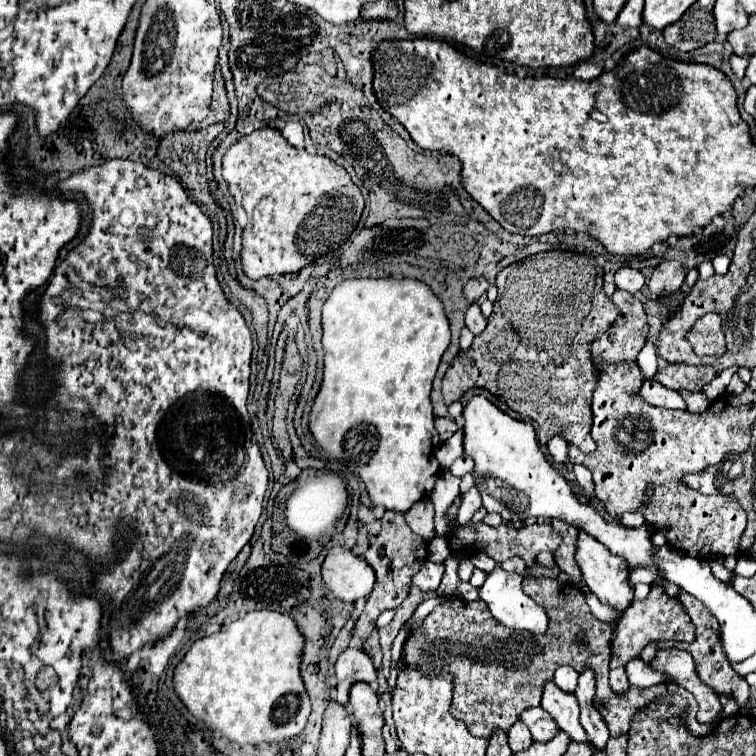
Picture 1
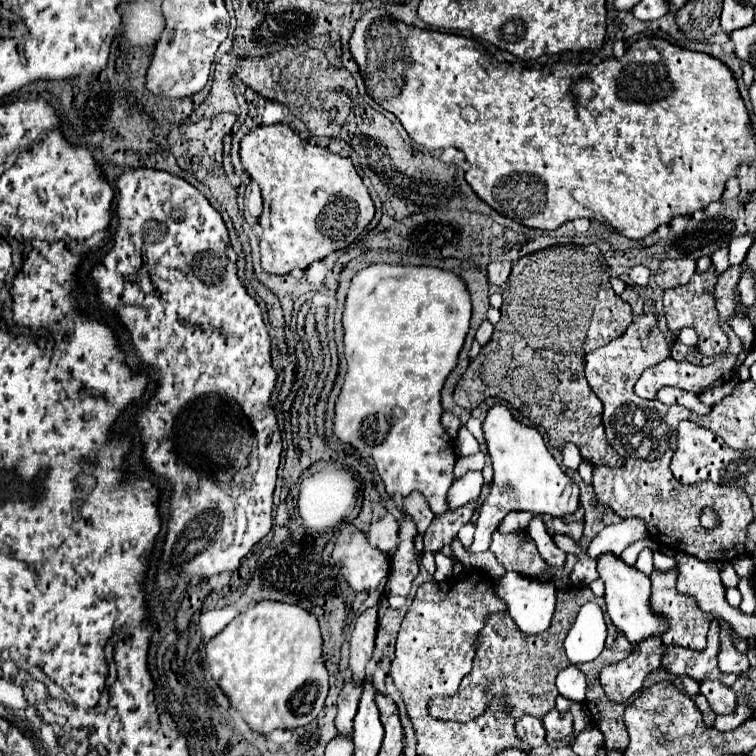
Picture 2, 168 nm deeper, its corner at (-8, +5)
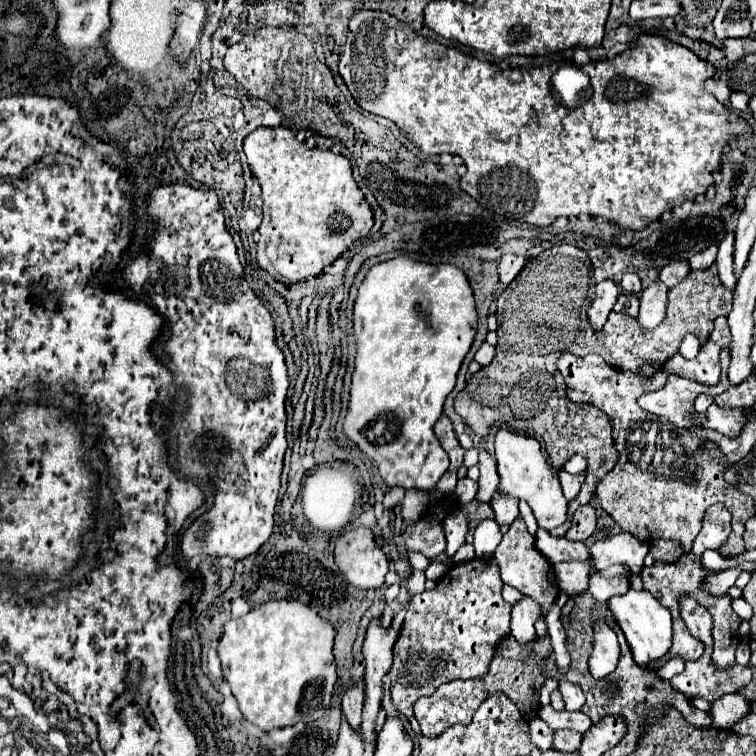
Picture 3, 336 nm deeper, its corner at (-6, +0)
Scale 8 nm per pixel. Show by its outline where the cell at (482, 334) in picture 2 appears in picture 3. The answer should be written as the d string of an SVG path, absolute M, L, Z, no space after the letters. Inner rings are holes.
M483 343L481 345L481 349L475 353L475 361L479 363L479 365L489 365L491 363L491 359L493 359L493 353L495 353L495 349L489 345L489 343Z

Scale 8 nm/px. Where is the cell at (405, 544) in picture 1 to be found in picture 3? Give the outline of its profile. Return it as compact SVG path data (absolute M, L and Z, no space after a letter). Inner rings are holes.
M357 683L351 689L347 689L347 693L343 695L343 715L349 727L357 733L361 727L361 709L363 709L363 691L361 691L361 683Z

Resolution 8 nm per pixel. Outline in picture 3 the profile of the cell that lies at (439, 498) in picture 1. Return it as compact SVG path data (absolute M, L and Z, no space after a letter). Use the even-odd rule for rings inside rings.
M469 477L465 479L459 479L457 481L457 487L455 487L455 495L459 499L459 503L471 503L475 499L475 493L477 493L477 483L471 481Z

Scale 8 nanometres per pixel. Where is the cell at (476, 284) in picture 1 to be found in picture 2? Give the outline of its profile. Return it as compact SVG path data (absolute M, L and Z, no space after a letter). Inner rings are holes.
M491 262L487 266L489 284L503 286L507 282L507 278L509 278L509 272L511 272L511 264L507 264L507 262Z

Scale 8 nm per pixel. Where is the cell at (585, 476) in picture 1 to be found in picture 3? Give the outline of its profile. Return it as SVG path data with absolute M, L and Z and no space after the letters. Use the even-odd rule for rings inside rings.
M573 455L573 457L563 465L563 469L565 469L567 473L581 473L581 471L587 469L587 461L585 461L581 455Z

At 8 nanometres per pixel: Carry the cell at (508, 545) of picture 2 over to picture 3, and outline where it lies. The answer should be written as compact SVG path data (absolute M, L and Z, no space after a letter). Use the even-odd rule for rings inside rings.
M513 521L511 529L507 535L503 535L501 545L495 551L495 561L499 563L501 569L501 579L505 585L511 585L515 589L519 589L523 595L535 599L541 605L541 615L545 617L549 607L553 605L553 601L559 595L559 587L557 587L557 579L555 579L555 571L553 565L537 551L535 547L535 537L527 531L525 521Z

